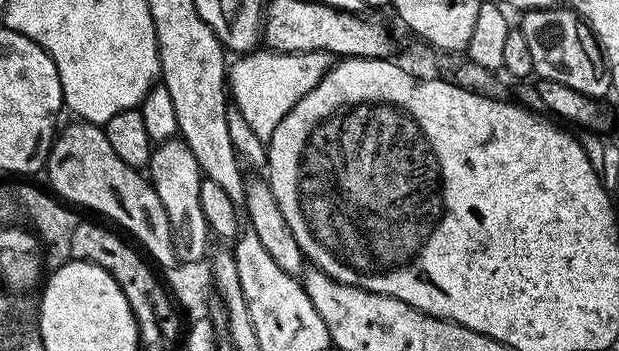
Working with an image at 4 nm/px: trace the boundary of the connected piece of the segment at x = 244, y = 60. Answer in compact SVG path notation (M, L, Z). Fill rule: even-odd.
M259 48L236 57L228 67L228 91L250 130L261 142L268 142L281 120L328 73L335 56L324 50L307 53L281 53Z

